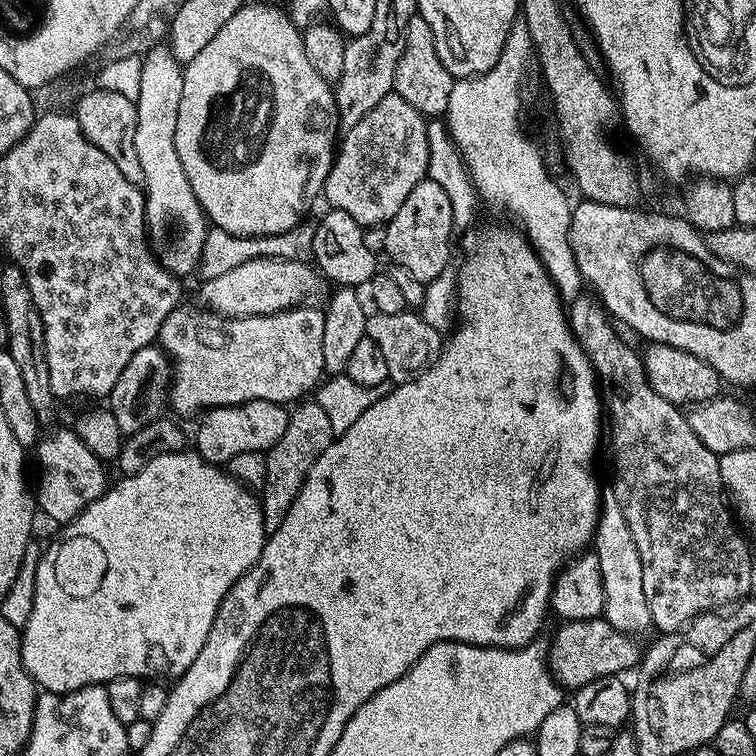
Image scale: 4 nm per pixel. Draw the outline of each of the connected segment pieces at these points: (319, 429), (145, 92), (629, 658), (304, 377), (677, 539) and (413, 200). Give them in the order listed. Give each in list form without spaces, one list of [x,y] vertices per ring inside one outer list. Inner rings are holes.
[[[308,402],[297,403],[289,411],[286,434],[282,434],[282,438],[278,438],[276,445],[266,453],[266,482],[259,501],[264,510],[264,530],[268,534],[282,526],[282,518],[286,518],[290,506],[294,506],[294,498],[298,498],[298,490],[302,490],[306,474],[310,474],[310,466],[322,458],[322,450],[326,450],[326,446],[330,446],[334,439],[326,410],[322,410],[322,406],[315,402],[304,403]]]
[[[161,42],[142,56],[142,83],[136,102],[134,150],[142,162],[144,182],[144,223],[149,245],[161,266],[177,278],[185,278],[200,267],[202,246],[210,221],[198,202],[182,170],[178,150],[174,146],[174,126],[178,126],[178,102],[182,102],[184,70],[172,49]]]
[[[603,618],[594,620],[569,620],[559,625],[552,644],[547,645],[548,668],[565,690],[575,690],[594,682],[594,678],[620,676],[627,668],[635,669],[642,659],[642,648],[635,644],[627,632],[610,626]]]
[[[177,306],[160,327],[158,344],[170,361],[171,380],[167,403],[177,412],[177,417],[195,417],[207,412],[209,408],[225,408],[251,400],[265,400],[288,406],[307,397],[304,395],[308,391],[309,395],[321,383],[325,375],[322,362],[324,313],[319,307],[301,306],[269,316],[247,316],[237,320],[217,316],[208,310],[201,313],[196,324],[188,328],[188,312],[184,306]]]
[[[581,294],[572,300],[570,323],[572,331],[576,333],[576,339],[580,341],[580,345],[584,347],[584,353],[590,358],[592,369],[596,371],[598,387],[602,393],[602,408],[606,413],[606,448],[608,444],[609,450],[612,451],[612,468],[616,471],[614,495],[626,514],[630,534],[634,534],[634,542],[638,546],[638,554],[642,558],[642,586],[646,590],[646,606],[650,606],[652,628],[660,634],[679,632],[681,628],[688,627],[697,616],[723,609],[725,606],[735,605],[751,593],[748,591],[752,588],[752,552],[748,549],[750,544],[745,533],[741,531],[734,519],[733,509],[730,507],[730,501],[724,491],[724,483],[720,477],[720,457],[714,455],[710,450],[706,450],[706,446],[698,438],[698,434],[694,434],[694,430],[690,428],[687,415],[677,405],[666,402],[666,398],[662,398],[662,394],[658,394],[658,390],[654,390],[654,386],[650,386],[641,353],[632,349],[633,345],[625,339],[621,329],[614,323],[613,317],[609,315],[595,295]]]
[[[425,179],[410,190],[406,202],[402,202],[398,214],[389,220],[384,232],[384,252],[392,264],[402,266],[406,274],[418,278],[425,286],[434,278],[449,271],[448,259],[452,256],[452,232],[454,233],[454,206],[450,206],[450,194],[438,186],[438,182]]]

